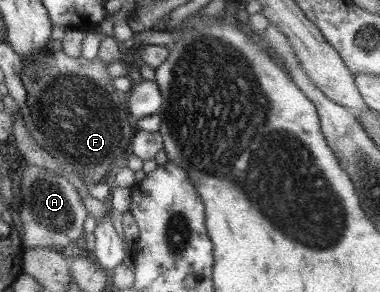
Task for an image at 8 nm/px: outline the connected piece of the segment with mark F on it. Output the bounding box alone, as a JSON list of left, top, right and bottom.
[21,38,135,181]

